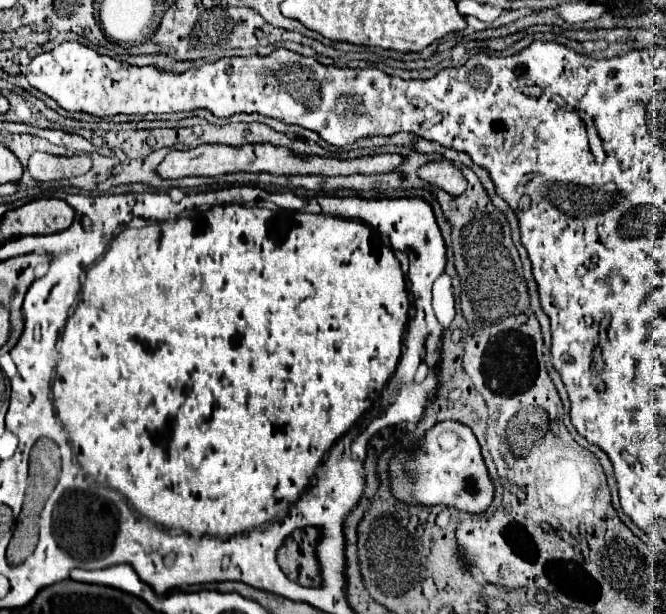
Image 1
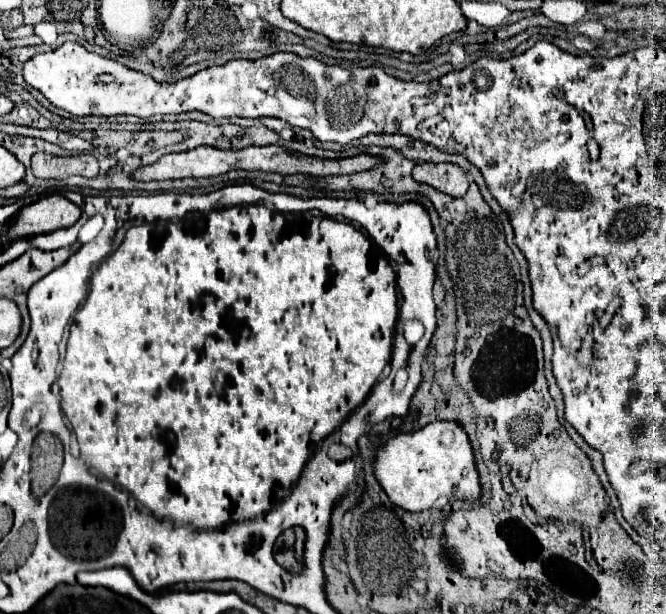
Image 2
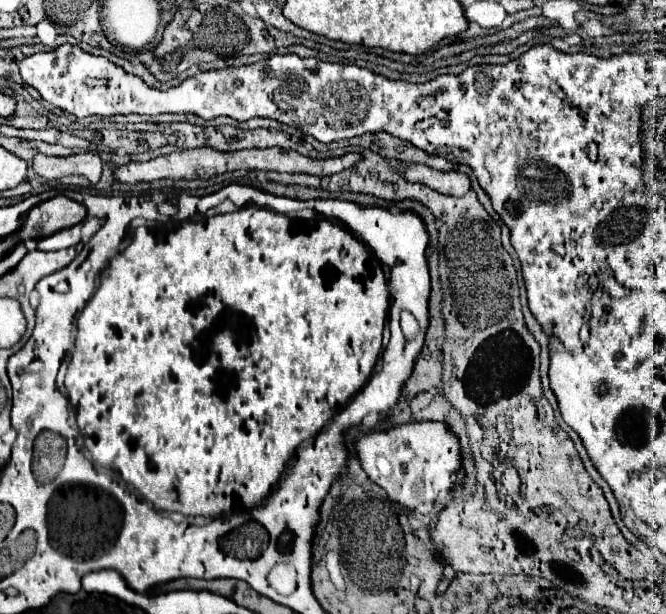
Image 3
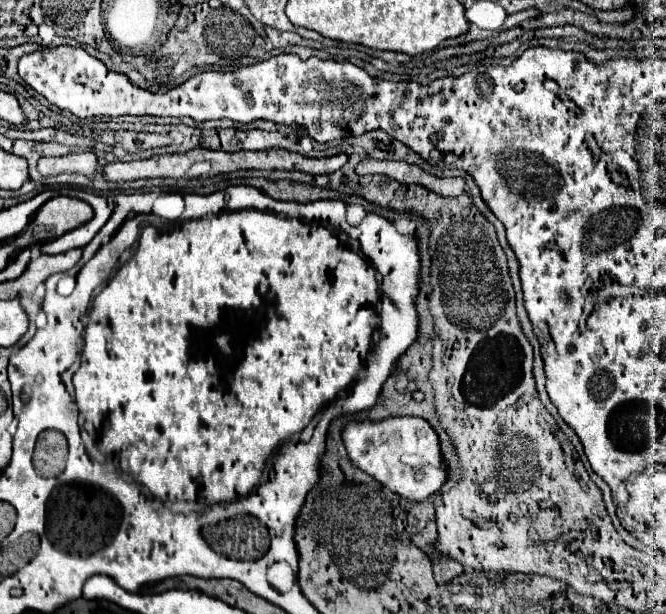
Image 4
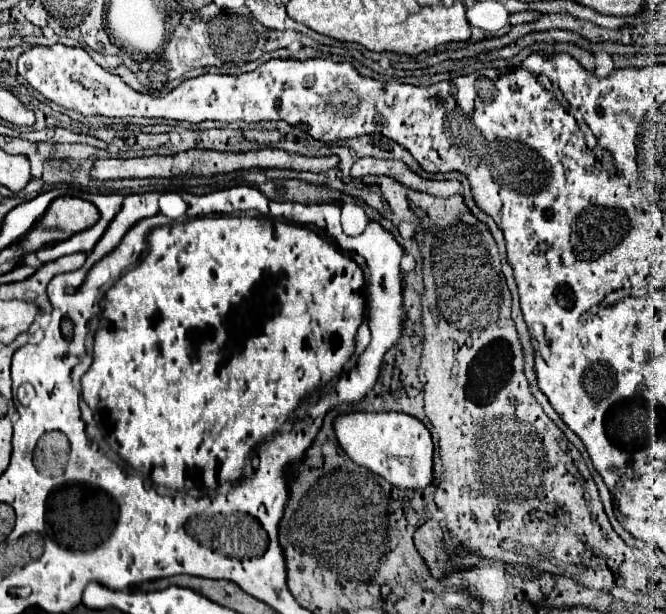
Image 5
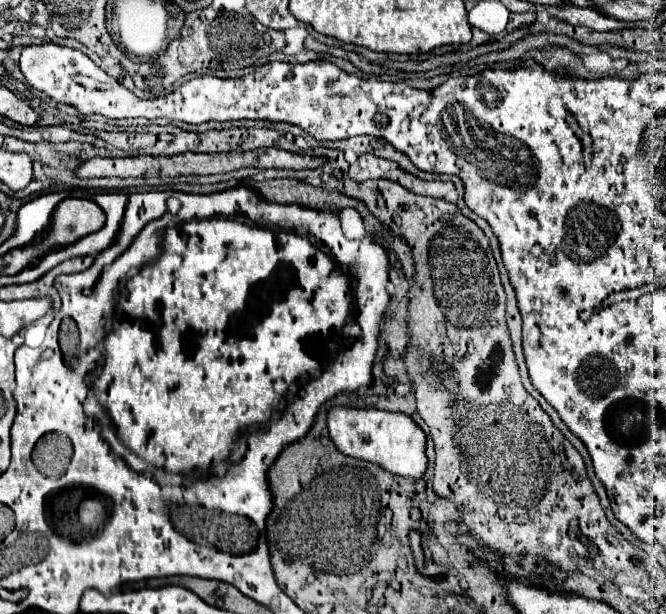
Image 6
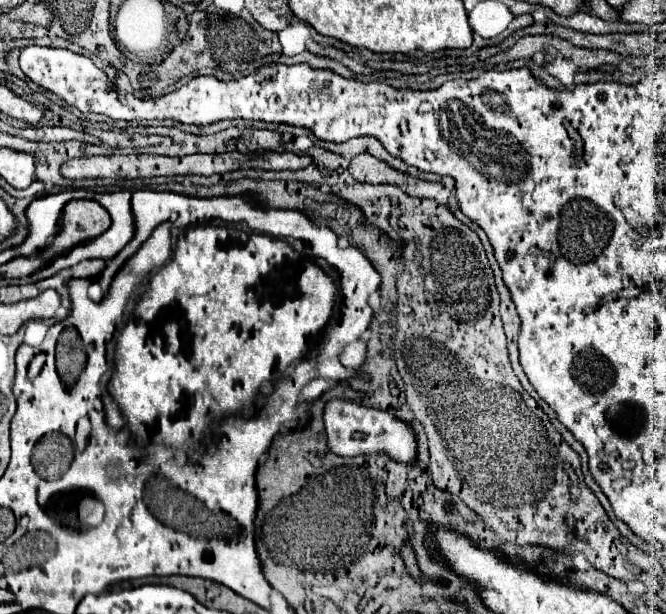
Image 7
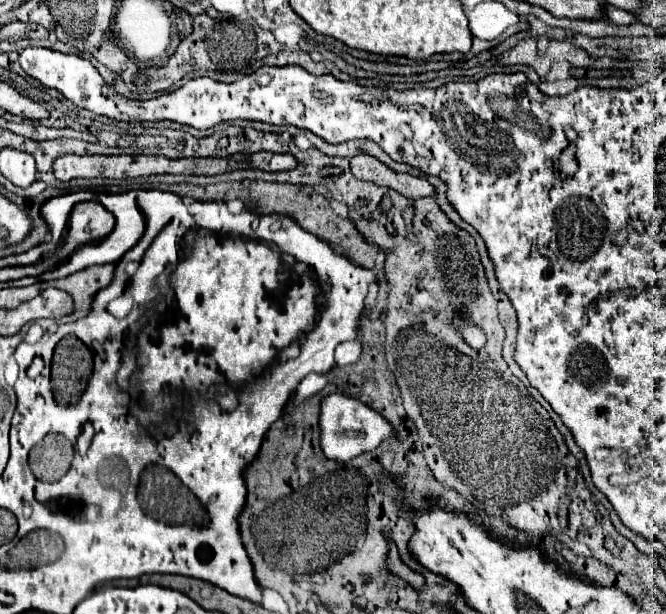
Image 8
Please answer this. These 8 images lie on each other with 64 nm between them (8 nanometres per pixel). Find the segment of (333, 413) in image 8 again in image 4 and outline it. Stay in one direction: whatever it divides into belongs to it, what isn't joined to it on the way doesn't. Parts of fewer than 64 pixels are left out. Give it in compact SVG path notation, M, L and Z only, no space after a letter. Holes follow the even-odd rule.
M396 416L384 420L348 422L342 430L342 442L350 460L360 470L364 470L380 484L404 498L416 502L426 500L434 490L440 490L446 482L438 434L424 418Z

